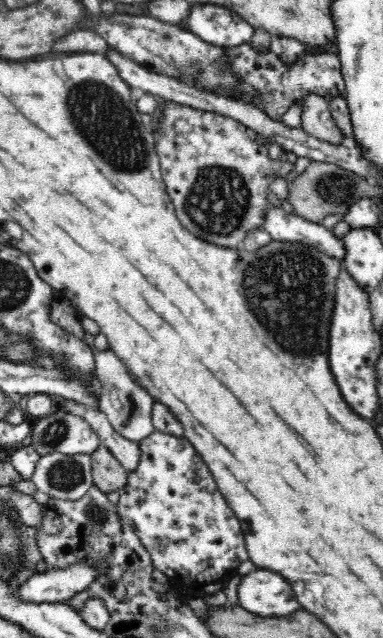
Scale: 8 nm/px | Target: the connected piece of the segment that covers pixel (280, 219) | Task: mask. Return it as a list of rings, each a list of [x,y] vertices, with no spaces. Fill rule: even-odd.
[[[274,207],[269,212],[264,229],[275,241],[314,248],[314,251],[338,261],[340,266],[344,266],[347,259],[347,248],[343,238],[338,238],[321,223],[313,223],[297,215],[291,215],[280,207]]]

